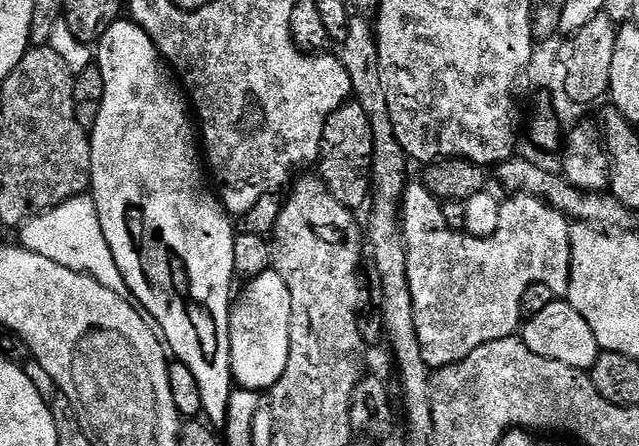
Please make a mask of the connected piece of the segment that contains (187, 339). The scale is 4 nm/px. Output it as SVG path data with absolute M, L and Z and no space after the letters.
M126 17L116 20L108 29L108 33L104 33L104 37L98 40L96 44L96 65L104 77L104 101L100 105L100 117L96 117L96 125L89 132L90 160L92 161L89 190L93 194L94 204L100 217L100 229L104 229L104 241L108 241L108 249L112 249L112 257L116 261L116 269L120 269L120 273L126 282L125 290L132 296L133 302L156 324L169 354L177 362L188 365L192 377L196 377L196 385L200 387L202 415L211 424L225 424L226 410L229 407L229 399L232 392L232 376L230 374L230 313L232 310L232 294L230 295L230 286L236 283L234 274L234 236L236 227L234 228L230 224L232 222L231 216L226 208L223 207L221 199L208 186L208 179L204 174L203 164L200 162L200 143L196 138L196 123L192 118L192 111L188 106L187 96L184 94L179 80L175 78L169 66L164 62L162 54L155 49L152 39L144 33L144 29L140 29Z

